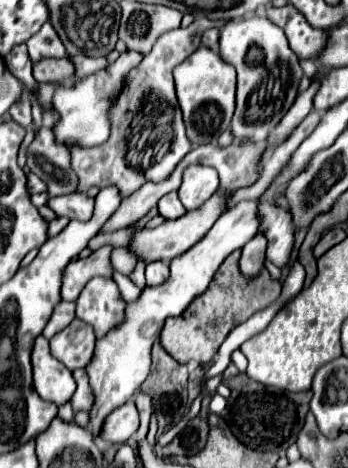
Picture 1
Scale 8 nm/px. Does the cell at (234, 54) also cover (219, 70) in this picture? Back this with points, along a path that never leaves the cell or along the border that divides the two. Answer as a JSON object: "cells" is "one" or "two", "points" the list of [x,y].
{"cells":"two","points":[[219,52],[222,59],[226,63],[233,65],[233,68],[237,71],[236,106],[229,130]]}

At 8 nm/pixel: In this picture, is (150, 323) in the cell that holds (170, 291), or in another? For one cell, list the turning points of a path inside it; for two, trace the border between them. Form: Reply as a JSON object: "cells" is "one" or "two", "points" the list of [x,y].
{"cells":"one","points":[[162,310]]}

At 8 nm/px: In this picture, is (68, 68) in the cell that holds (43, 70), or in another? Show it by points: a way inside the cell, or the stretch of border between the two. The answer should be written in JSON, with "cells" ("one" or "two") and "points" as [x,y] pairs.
{"cells":"one","points":[[55,66]]}

